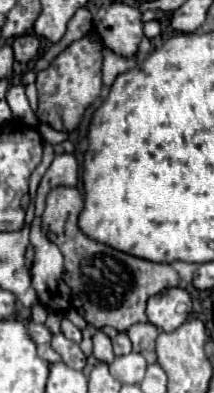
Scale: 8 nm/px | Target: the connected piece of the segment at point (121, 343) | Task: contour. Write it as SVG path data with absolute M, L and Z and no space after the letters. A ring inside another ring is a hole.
M119 333L112 339L112 343L116 356L127 355L132 352L132 343L126 333Z

